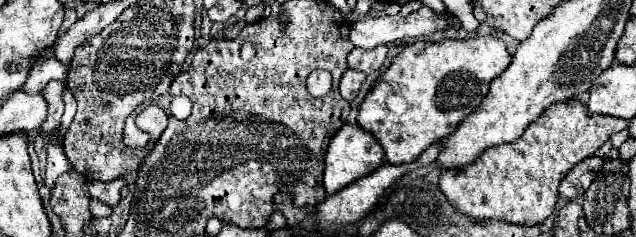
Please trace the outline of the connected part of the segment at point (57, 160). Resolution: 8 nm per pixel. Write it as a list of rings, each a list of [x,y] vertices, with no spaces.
[[[59,129],[51,133],[51,139],[49,139],[49,145],[47,145],[47,167],[45,167],[47,179],[45,179],[45,183],[47,183],[49,189],[53,187],[53,183],[55,183],[55,179],[57,179],[59,175],[63,175],[65,171],[71,169],[69,159],[67,159],[67,155],[65,155],[63,147],[55,141],[57,135],[59,135]]]

